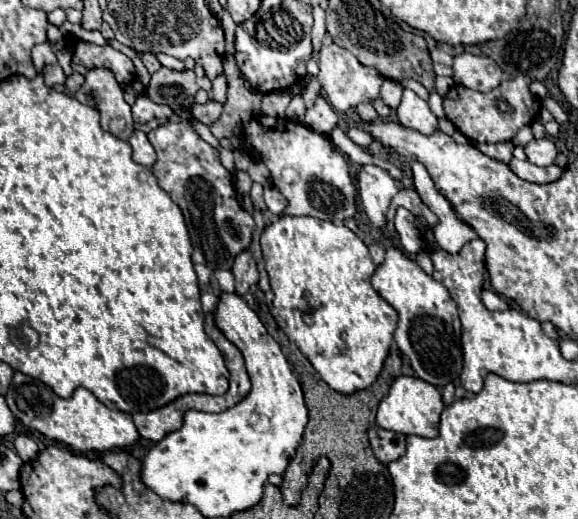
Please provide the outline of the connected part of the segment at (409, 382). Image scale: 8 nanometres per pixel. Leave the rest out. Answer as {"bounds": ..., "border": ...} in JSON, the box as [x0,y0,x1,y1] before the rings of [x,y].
{"bounds":[376,375,444,437],"border":[[[402,375],[392,383],[390,393],[380,401],[376,421],[382,429],[394,431],[394,433],[436,437],[442,409],[444,409],[444,401],[442,401],[442,395],[440,395],[438,387],[434,387],[432,383],[422,381],[420,377]]]}

